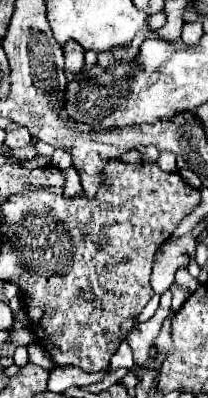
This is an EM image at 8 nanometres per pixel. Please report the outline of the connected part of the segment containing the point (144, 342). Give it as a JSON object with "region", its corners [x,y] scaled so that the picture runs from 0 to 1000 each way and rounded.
{"region":[[[793,731],[774,741],[774,756],[764,756],[764,771],[745,781],[745,791],[697,807],[697,812],[668,812],[620,842],[611,842],[611,857],[639,877],[639,897],[649,897],[649,912],[668,917],[697,917],[726,907],[726,892],[716,892],[716,872],[736,862],[736,852],[764,842],[764,827],[774,827],[774,812],[803,802],[813,791],[813,776],[822,776],[822,736]]]}

